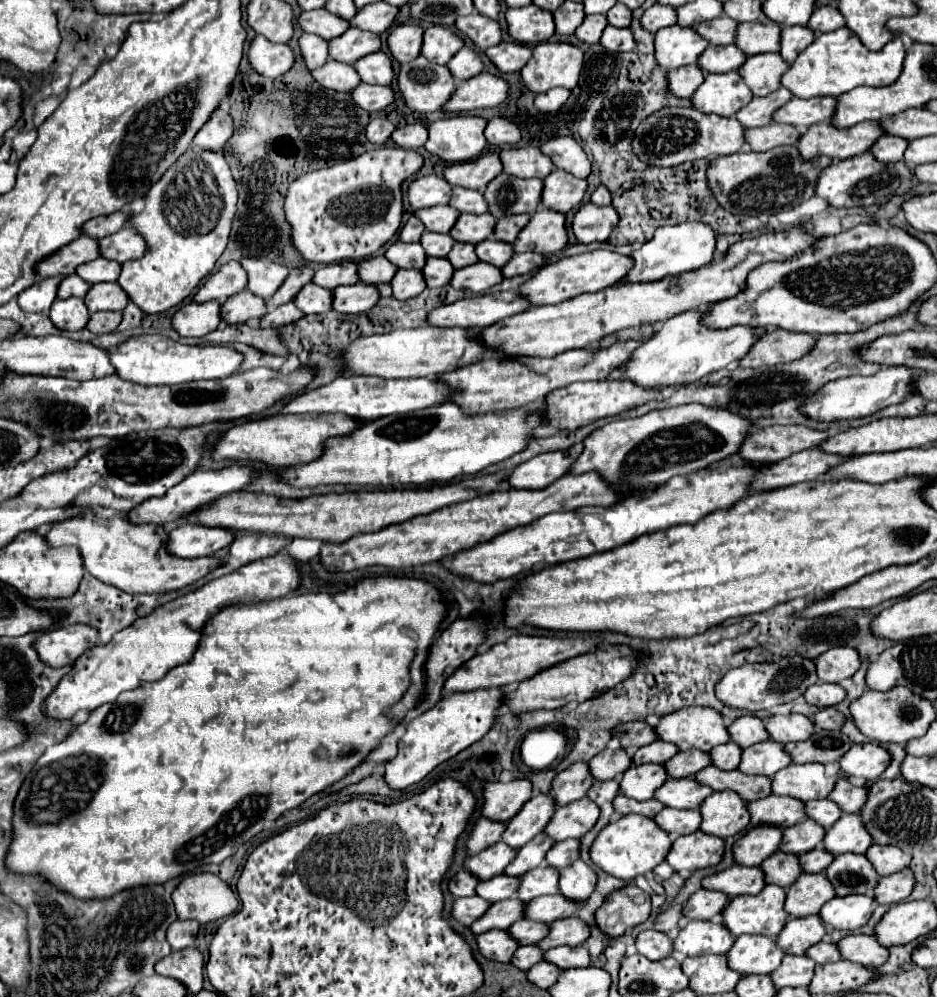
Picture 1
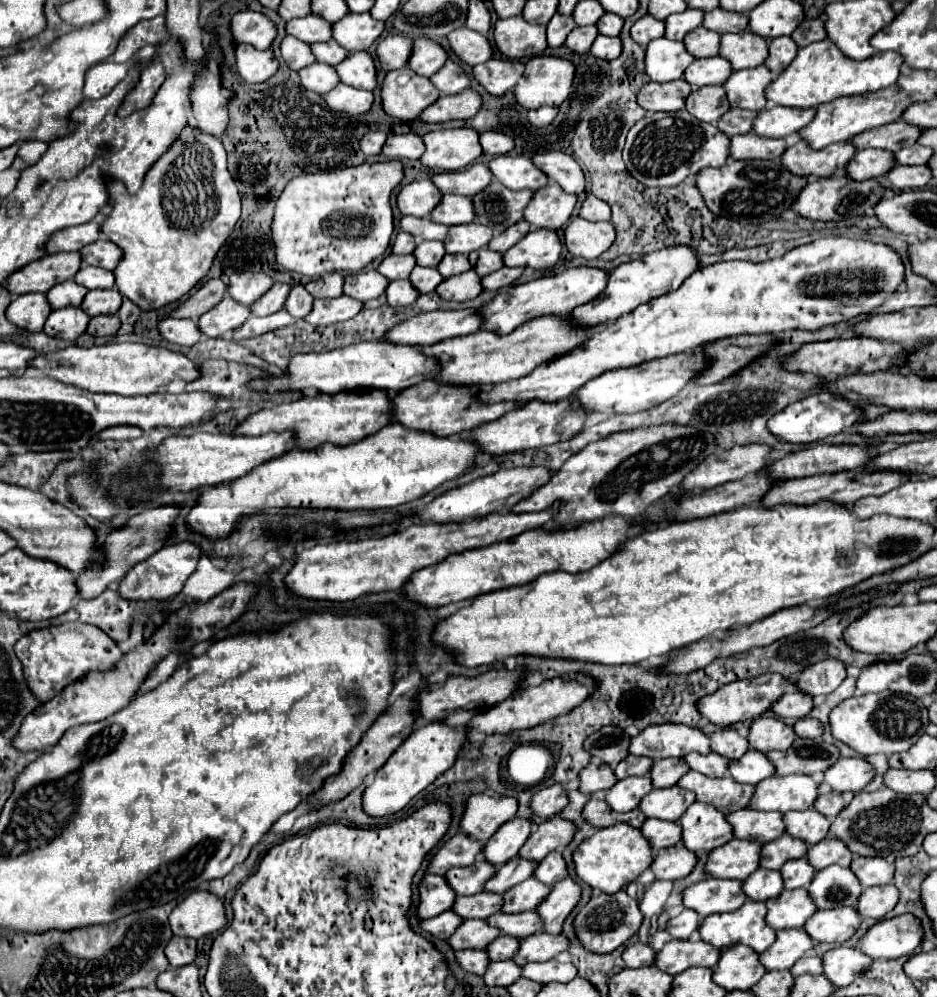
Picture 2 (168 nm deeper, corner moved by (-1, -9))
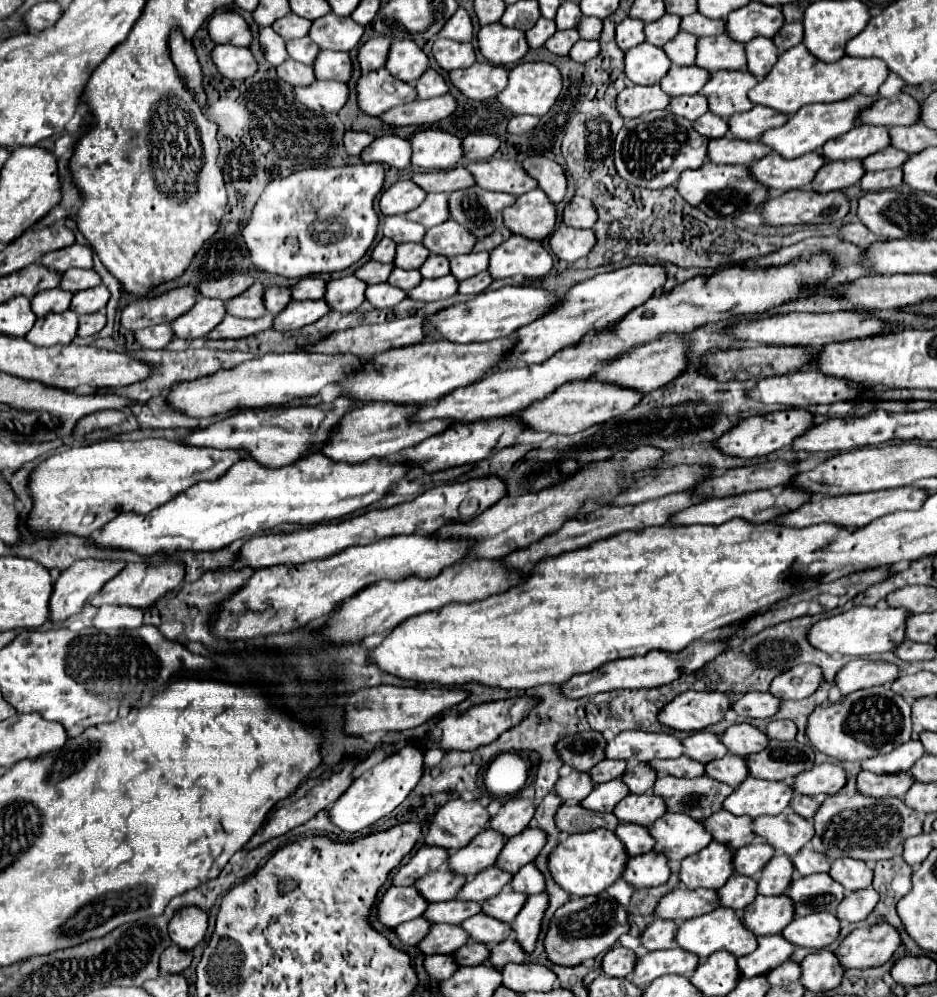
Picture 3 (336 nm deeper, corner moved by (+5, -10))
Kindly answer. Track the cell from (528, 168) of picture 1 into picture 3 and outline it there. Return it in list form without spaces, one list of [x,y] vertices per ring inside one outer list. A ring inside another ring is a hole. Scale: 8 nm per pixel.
[[[489,159],[469,163],[467,169],[473,173],[479,187],[489,191],[503,191],[515,197],[537,187],[537,181],[531,175],[525,175],[525,169],[511,159]]]

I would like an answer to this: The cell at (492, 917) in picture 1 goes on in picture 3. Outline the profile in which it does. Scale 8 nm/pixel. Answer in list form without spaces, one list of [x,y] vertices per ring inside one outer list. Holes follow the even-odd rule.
[[[433,925],[429,935],[419,943],[419,947],[427,955],[435,955],[435,953],[451,955],[467,941],[469,935],[465,935],[465,929],[461,929],[459,925]]]

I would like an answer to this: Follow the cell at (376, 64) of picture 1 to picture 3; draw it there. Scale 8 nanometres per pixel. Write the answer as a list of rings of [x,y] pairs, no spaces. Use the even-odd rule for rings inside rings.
[[[321,51],[315,61],[315,75],[317,79],[333,79],[341,83],[349,83],[353,61],[349,53],[335,53],[335,51]]]

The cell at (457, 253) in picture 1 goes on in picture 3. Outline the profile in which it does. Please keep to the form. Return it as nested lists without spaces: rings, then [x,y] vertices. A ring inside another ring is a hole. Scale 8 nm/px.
[[[429,255],[427,261],[421,265],[421,275],[425,279],[437,279],[437,277],[445,277],[449,275],[449,259],[443,255]]]

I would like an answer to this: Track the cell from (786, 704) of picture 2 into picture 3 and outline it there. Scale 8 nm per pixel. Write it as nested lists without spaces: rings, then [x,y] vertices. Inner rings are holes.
[[[745,693],[733,703],[733,711],[743,717],[773,717],[779,711],[779,699],[771,693]]]

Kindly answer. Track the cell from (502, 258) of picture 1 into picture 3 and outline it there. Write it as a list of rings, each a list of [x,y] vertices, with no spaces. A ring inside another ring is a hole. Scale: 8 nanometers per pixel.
[[[467,253],[451,259],[451,273],[459,281],[479,275],[481,271],[487,271],[487,267],[489,267],[489,253]]]

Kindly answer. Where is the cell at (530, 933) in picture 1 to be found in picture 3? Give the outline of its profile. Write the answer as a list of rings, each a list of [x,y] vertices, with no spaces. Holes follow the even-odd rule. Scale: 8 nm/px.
[[[469,941],[459,951],[455,951],[455,957],[459,965],[481,965],[489,959],[489,947],[485,947],[485,943]]]

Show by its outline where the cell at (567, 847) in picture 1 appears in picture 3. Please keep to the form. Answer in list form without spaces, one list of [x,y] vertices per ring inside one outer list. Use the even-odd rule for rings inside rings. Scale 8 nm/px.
[[[535,863],[525,865],[521,871],[517,871],[517,875],[511,881],[511,889],[519,891],[519,893],[543,893],[545,891],[545,877],[541,877],[541,871],[537,871]]]

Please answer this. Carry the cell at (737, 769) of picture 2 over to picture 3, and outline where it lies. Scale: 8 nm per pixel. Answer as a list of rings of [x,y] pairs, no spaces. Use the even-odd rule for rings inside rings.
[[[733,753],[725,755],[723,759],[715,759],[715,761],[707,763],[705,773],[721,783],[731,785],[731,787],[739,787],[749,777],[749,769],[745,767],[745,759],[739,755],[733,755]]]

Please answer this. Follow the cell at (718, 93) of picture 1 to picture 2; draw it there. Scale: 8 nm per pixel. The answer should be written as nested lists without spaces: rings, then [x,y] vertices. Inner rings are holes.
[[[721,86],[693,88],[693,92],[687,96],[685,106],[697,120],[711,124],[719,120],[719,114],[725,114],[731,108]]]

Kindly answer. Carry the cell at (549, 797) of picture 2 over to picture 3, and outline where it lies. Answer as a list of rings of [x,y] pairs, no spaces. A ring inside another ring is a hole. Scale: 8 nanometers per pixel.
[[[513,797],[501,807],[501,811],[491,819],[489,825],[509,839],[529,825],[529,821],[535,815],[535,809],[537,809],[535,801]]]

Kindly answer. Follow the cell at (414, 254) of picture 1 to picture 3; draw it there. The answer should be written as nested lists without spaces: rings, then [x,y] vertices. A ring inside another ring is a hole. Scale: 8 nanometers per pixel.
[[[369,261],[365,263],[361,269],[355,271],[355,277],[359,277],[361,281],[365,281],[367,285],[375,285],[375,283],[385,283],[393,271],[393,263],[377,263],[377,261]]]

